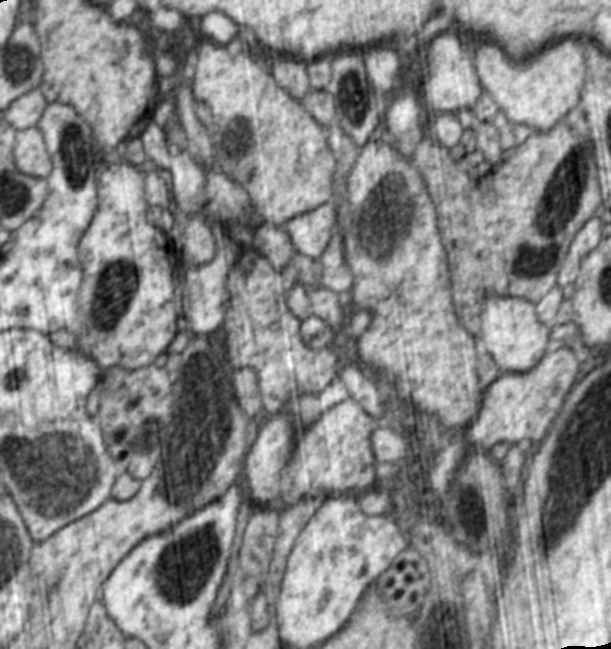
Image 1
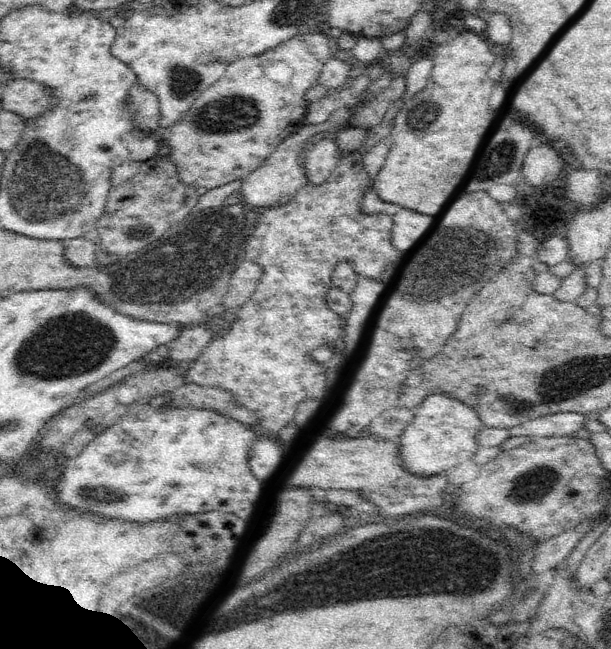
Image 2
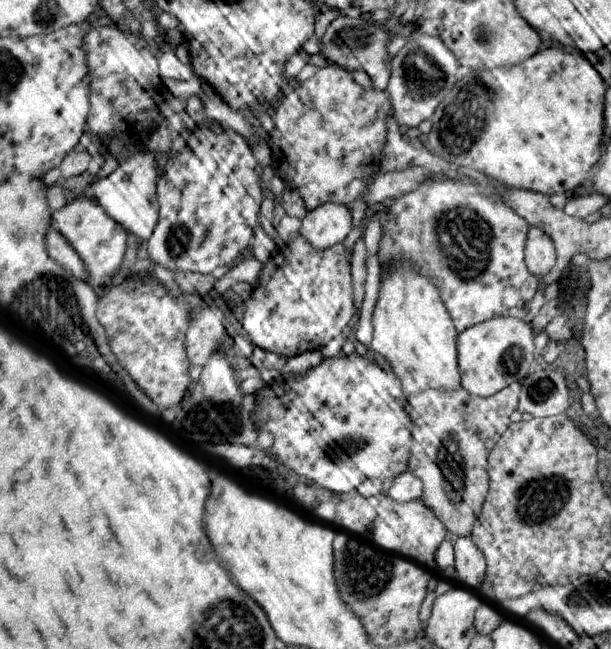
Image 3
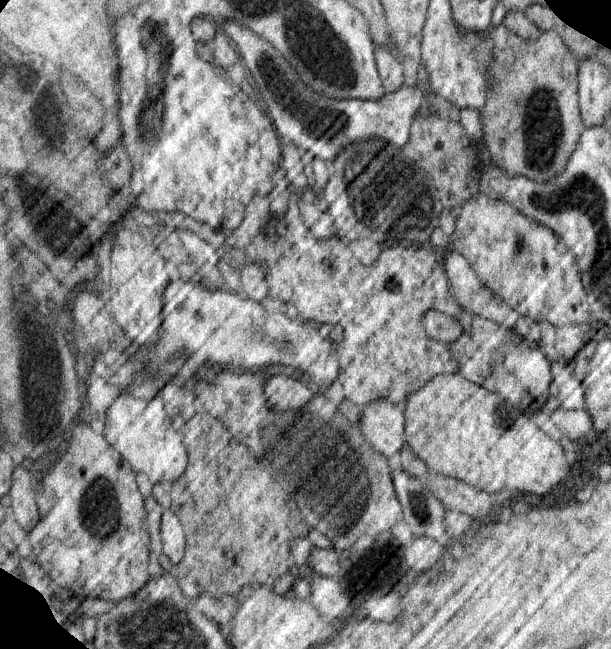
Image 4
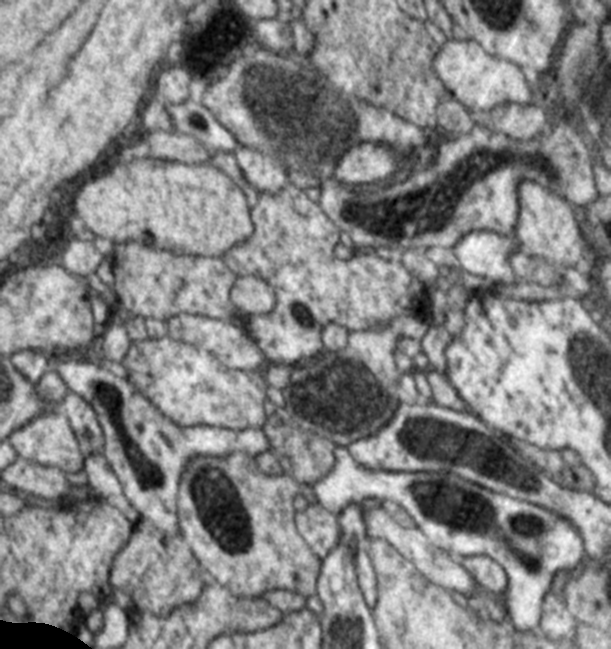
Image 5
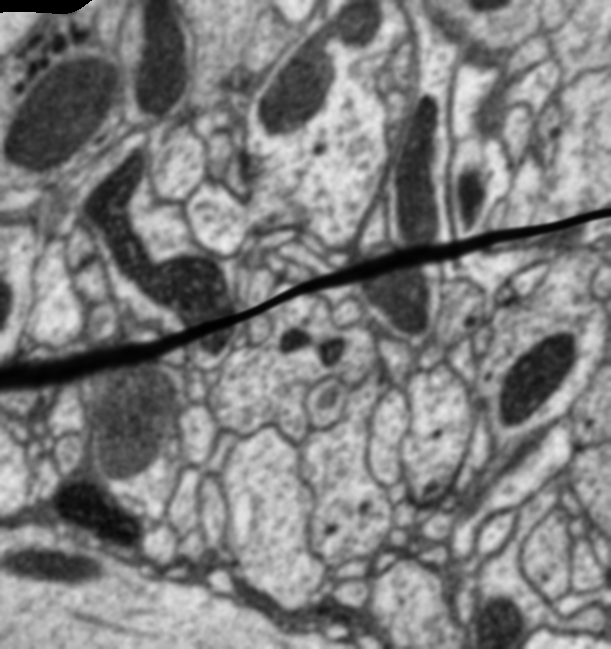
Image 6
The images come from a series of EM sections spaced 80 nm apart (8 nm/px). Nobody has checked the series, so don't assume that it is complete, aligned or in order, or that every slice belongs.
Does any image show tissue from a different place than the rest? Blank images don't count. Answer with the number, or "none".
3

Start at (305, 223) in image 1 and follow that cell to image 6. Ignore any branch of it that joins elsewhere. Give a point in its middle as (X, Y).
(197, 431)

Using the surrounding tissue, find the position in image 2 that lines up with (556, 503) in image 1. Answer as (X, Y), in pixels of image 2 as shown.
(332, 572)

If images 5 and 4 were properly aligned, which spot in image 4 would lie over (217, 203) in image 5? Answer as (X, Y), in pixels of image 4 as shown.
(428, 426)

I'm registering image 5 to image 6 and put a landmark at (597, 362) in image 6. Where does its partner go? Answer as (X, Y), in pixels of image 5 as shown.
(203, 558)

